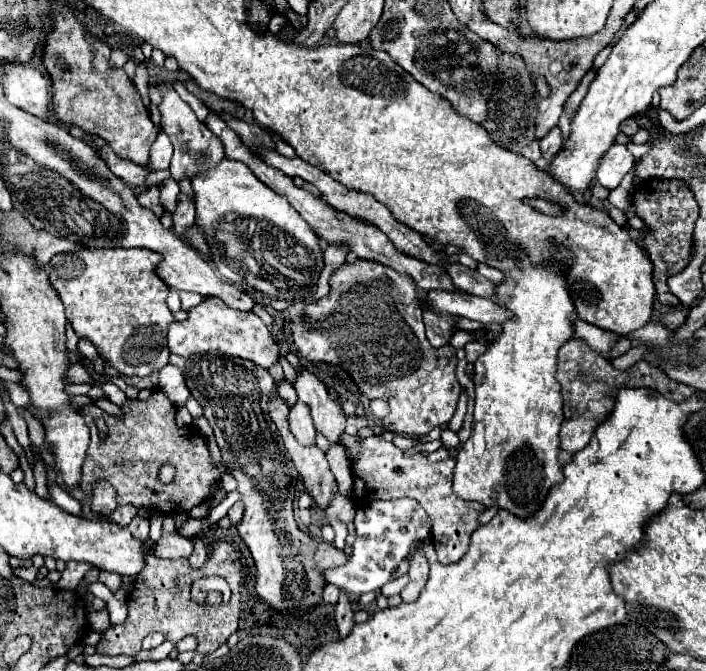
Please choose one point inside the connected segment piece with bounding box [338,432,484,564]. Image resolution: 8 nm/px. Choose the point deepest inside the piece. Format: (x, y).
(380, 470)

